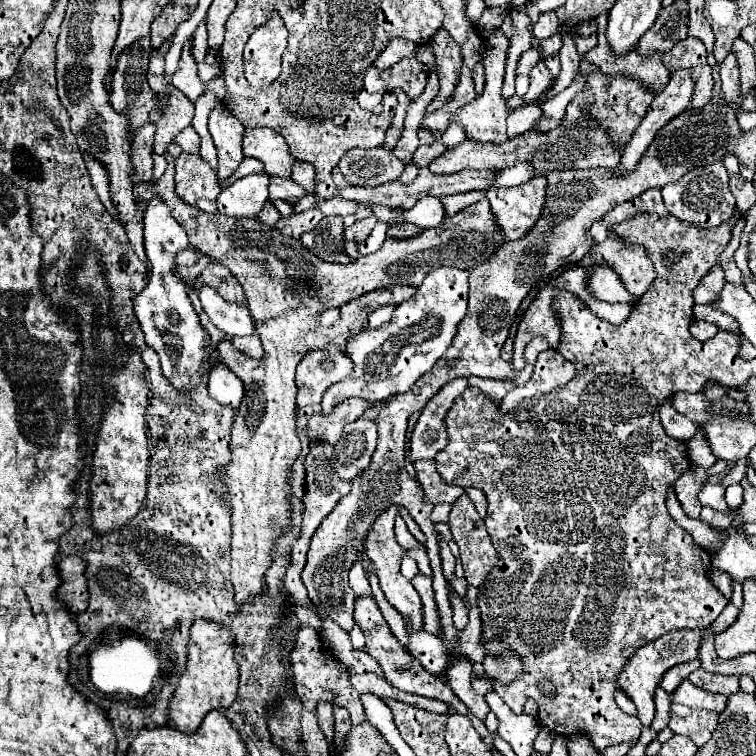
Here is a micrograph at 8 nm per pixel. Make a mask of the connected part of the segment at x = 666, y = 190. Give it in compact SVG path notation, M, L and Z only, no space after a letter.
M715 163L715 165L689 171L679 181L665 185L661 191L663 191L665 207L671 215L683 221L689 221L689 223L703 225L703 227L715 227L727 221L735 211L735 197L729 191L729 173L723 163Z

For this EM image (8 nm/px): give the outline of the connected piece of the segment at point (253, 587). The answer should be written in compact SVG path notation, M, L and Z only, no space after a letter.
M537 175L537 181L527 181L517 187L491 187L487 189L487 199L481 199L479 203L455 213L453 217L445 217L443 223L435 229L425 229L417 237L409 239L385 239L385 243L371 255L359 257L351 263L339 265L339 263L325 263L323 259L315 257L301 241L293 241L283 237L277 229L265 227L261 221L255 219L233 219L227 217L227 243L191 243L201 253L217 259L217 275L201 275L197 283L207 283L209 287L215 287L223 299L231 303L245 303L249 301L251 315L255 315L257 321L257 333L261 335L265 355L263 359L253 359L245 355L243 351L237 351L233 347L231 339L223 339L217 345L219 359L243 381L245 395L241 405L237 407L235 423L231 429L231 443L229 449L233 453L229 465L219 467L219 475L223 475L223 481L227 485L227 501L231 507L231 525L233 525L233 541L231 541L231 583L235 587L235 599L237 601L249 601L259 599L259 595L265 593L265 575L269 567L273 565L273 549L281 535L291 531L291 491L289 491L289 477L293 473L295 459L301 453L301 441L297 437L297 383L295 383L295 369L303 355L309 349L315 349L323 343L321 339L321 325L319 317L329 307L341 307L369 291L389 287L389 285L419 285L431 267L459 267L467 269L475 263L483 263L491 251L495 251L499 245L513 239L519 239L525 235L535 219L541 215L541 207L545 201L545 177Z

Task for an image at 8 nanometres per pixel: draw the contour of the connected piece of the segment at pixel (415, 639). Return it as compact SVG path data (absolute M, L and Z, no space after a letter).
M407 617L403 621L405 621L407 637L409 637L407 649L411 651L411 655L415 655L423 663L423 667L427 667L427 671L431 671L431 673L445 671L449 665L449 657L447 657L443 639L437 635L429 635L427 631L413 629L411 617Z

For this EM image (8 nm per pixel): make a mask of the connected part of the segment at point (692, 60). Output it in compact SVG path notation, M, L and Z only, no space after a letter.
M687 37L679 41L669 53L663 55L663 63L671 67L671 71L679 67L687 67L691 71L697 85L689 109L699 111L711 99L711 89L713 89L713 77L707 65L707 51L703 43L699 43L699 39L695 37Z

